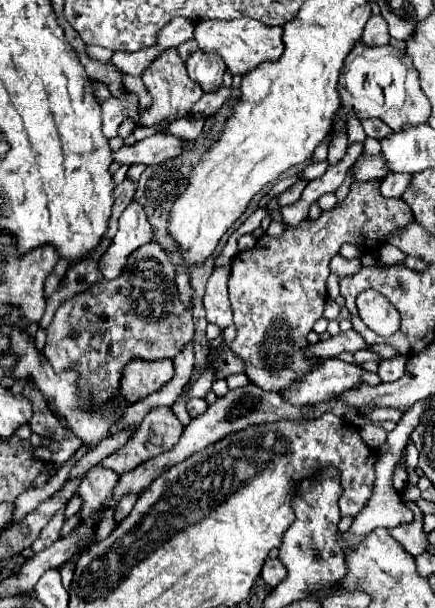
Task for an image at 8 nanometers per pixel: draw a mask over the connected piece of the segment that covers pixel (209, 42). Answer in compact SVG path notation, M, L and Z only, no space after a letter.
M250 17L230 21L200 21L194 27L194 39L202 51L218 53L224 59L228 71L234 75L246 75L264 61L276 61L284 51L282 27L268 27Z

